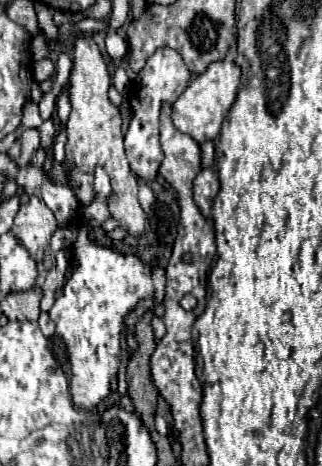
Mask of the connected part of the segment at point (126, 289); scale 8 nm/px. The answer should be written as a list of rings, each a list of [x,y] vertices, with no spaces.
[[[97,167],[95,171],[95,191],[97,197],[91,205],[83,207],[83,225],[79,225],[79,237],[73,243],[73,251],[75,251],[75,259],[77,259],[77,267],[71,271],[69,279],[65,281],[63,291],[57,295],[55,305],[49,311],[49,317],[55,321],[57,329],[55,333],[61,335],[61,339],[67,345],[67,353],[69,353],[69,363],[71,363],[71,381],[69,381],[69,391],[71,391],[71,399],[75,403],[75,407],[79,409],[93,409],[97,407],[99,401],[103,401],[109,395],[109,385],[111,379],[117,375],[119,365],[121,365],[121,331],[125,325],[125,317],[129,315],[129,311],[133,311],[137,307],[139,301],[143,299],[153,299],[155,305],[163,301],[165,295],[165,271],[163,269],[153,269],[153,273],[139,261],[139,257],[132,254],[122,254],[112,248],[100,246],[93,243],[87,237],[87,231],[93,227],[99,227],[105,219],[109,219],[109,211],[107,211],[107,197],[111,195],[111,183],[109,177],[105,175],[105,171],[101,171],[101,167]]]

